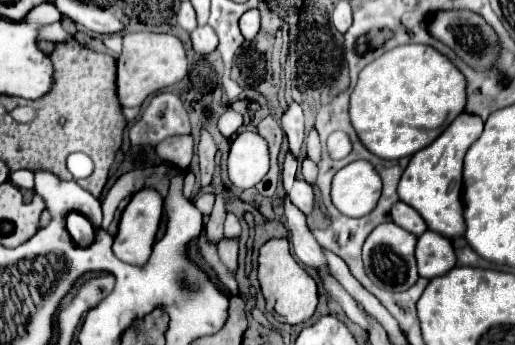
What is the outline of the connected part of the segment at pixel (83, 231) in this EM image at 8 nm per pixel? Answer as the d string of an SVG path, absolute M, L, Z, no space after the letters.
M78 212L68 214L66 218L66 228L72 236L72 240L80 246L80 248L88 248L94 242L94 232L92 232L92 224L88 222L88 218L84 218Z

